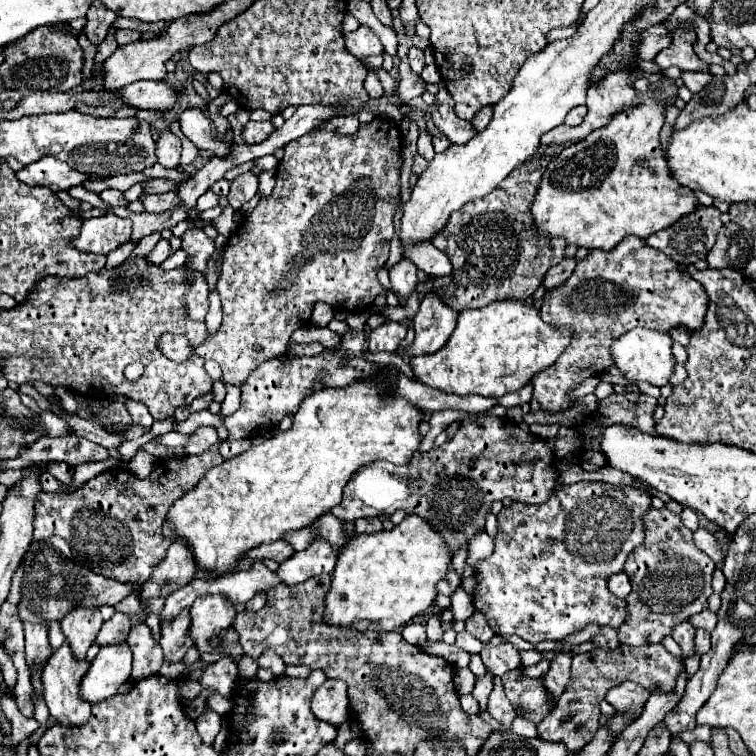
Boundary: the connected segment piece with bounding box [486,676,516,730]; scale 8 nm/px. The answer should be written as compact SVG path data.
M494 676L494 688L492 688L490 696L488 696L488 708L486 710L490 712L492 718L496 718L496 720L500 720L504 724L504 730L510 730L510 722L514 720L516 710L510 704L510 700L506 698L504 688L502 688L502 680L498 676Z

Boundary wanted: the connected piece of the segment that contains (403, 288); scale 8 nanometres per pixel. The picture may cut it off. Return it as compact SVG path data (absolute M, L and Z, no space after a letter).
M400 260L396 266L392 266L390 284L392 284L392 290L400 298L408 298L416 290L416 282L418 282L416 272L418 272L418 268L414 266L414 262Z

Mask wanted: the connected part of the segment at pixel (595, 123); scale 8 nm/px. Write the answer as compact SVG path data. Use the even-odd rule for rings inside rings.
M620 68L620 70L616 70L616 72L604 74L604 76L602 76L598 82L594 82L594 84L590 86L590 90L588 90L588 102L586 102L588 114L586 114L584 122L582 122L580 126L576 126L576 128L570 128L570 126L562 124L562 126L550 130L550 134L544 134L544 136L542 136L542 144L580 142L580 140L584 140L590 132L598 130L600 126L610 124L612 118L614 118L618 112L626 110L628 106L632 106L632 104L636 102L638 92L636 92L636 88L634 88L634 84L632 84L632 76L634 76L634 70L632 70L632 68Z

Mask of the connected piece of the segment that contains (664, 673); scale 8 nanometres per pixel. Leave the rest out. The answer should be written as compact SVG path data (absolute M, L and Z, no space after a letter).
M662 644L638 646L638 648L636 646L618 646L616 650L596 648L586 654L576 654L572 658L570 684L568 684L566 692L562 694L562 698L558 698L554 710L538 724L538 734L552 742L566 742L566 746L570 746L570 750L580 750L600 728L600 722L598 722L600 706L598 704L604 700L606 690L610 690L612 686L618 686L618 682L634 680L634 682L642 684L646 690L650 690L650 686L654 686L654 682L658 682L658 686L662 686L662 690L672 692L680 670L682 670L682 664Z

